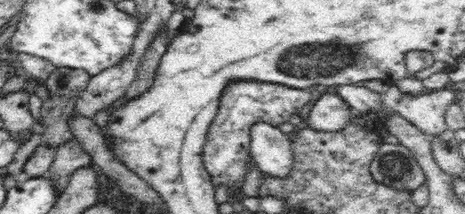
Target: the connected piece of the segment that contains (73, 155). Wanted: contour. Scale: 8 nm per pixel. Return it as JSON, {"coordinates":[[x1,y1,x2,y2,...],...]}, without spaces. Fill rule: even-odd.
{"coordinates":[[72,137,56,148,54,162,44,176,52,179,54,187,62,193,70,182,72,173,83,166,90,166,91,160,92,157,82,149,80,141]]}

